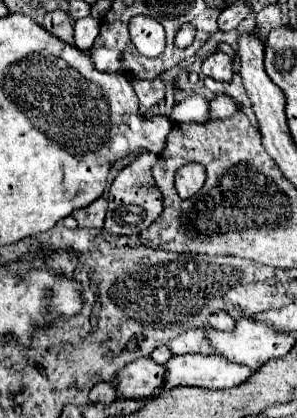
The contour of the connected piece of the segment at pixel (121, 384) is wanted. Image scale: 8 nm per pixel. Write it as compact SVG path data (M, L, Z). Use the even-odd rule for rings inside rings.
M143 357L137 361L131 361L131 365L125 365L115 377L115 389L121 397L137 399L143 395L151 395L157 387L163 385L163 365L157 365L155 361Z

